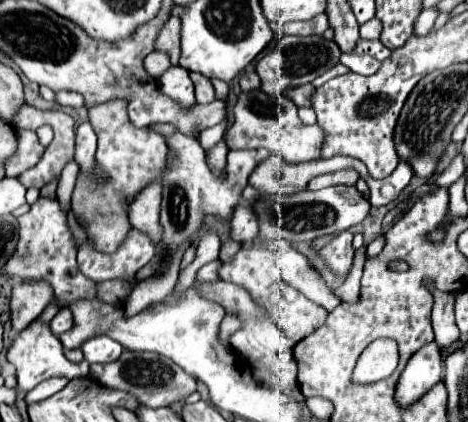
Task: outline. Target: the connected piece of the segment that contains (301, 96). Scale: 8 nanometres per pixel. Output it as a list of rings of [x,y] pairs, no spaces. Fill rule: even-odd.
[[[307,84],[307,86],[301,86],[301,88],[295,88],[291,90],[287,96],[297,104],[297,106],[305,106],[305,108],[311,108],[309,100],[313,98],[313,92],[315,92],[315,86],[313,84]]]

